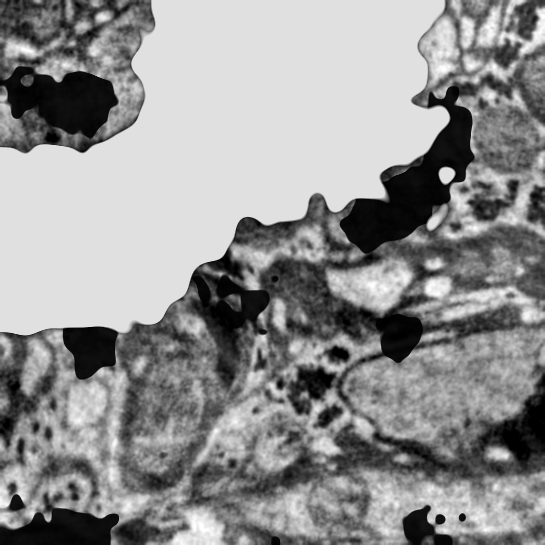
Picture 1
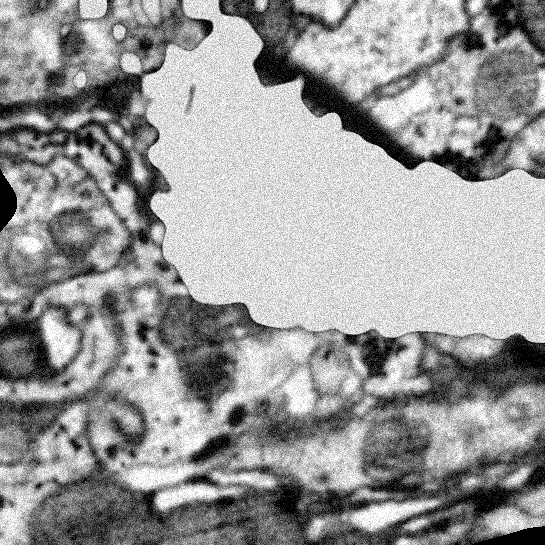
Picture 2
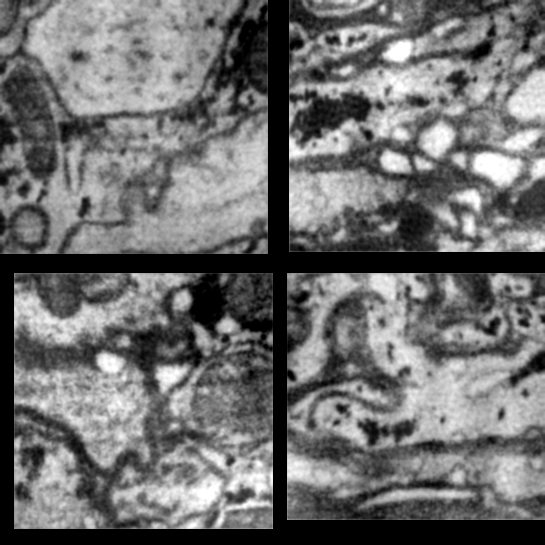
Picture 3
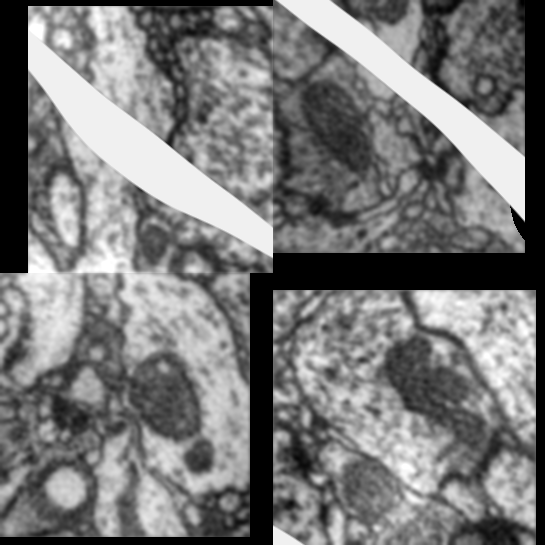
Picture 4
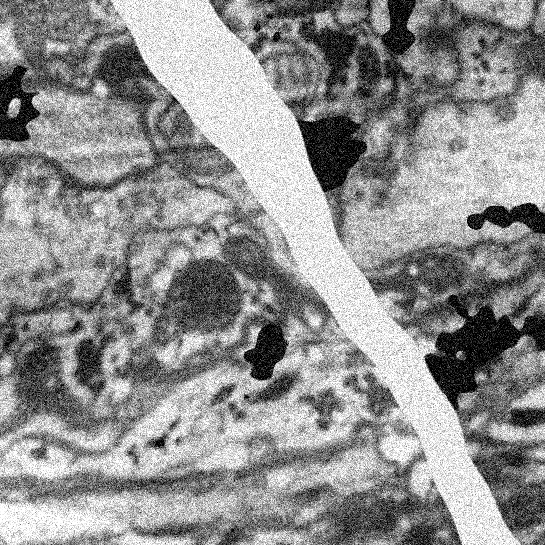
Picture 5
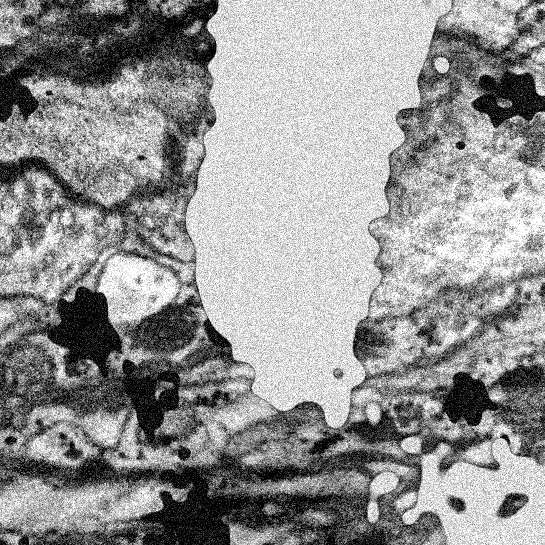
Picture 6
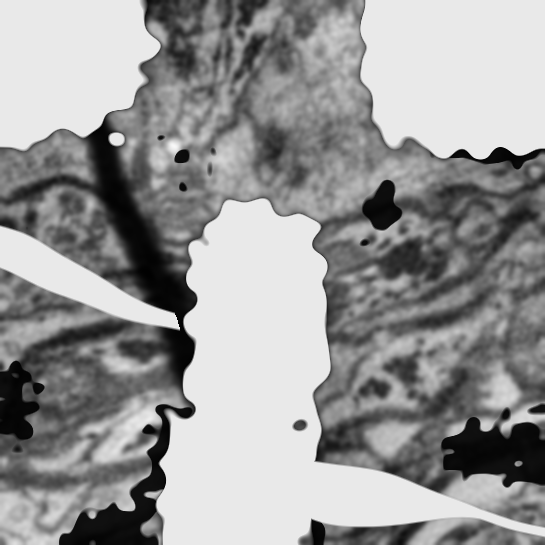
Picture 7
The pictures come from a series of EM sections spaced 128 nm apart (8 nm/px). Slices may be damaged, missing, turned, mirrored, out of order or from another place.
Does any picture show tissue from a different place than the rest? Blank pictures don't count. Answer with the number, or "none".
4

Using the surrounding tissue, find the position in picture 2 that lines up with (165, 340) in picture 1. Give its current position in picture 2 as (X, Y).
(193, 311)

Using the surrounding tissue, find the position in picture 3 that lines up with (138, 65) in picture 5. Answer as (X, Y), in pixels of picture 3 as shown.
(176, 321)

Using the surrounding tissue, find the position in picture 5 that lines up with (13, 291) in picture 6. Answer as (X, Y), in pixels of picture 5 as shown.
(35, 282)

